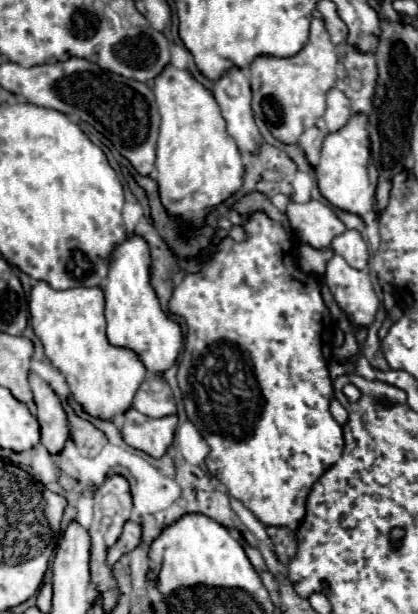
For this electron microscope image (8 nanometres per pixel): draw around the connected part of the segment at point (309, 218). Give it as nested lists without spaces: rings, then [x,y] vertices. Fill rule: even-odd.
[[[317,200],[307,204],[291,202],[285,214],[295,234],[317,250],[329,248],[333,238],[345,232],[345,224],[335,216],[335,212]]]

